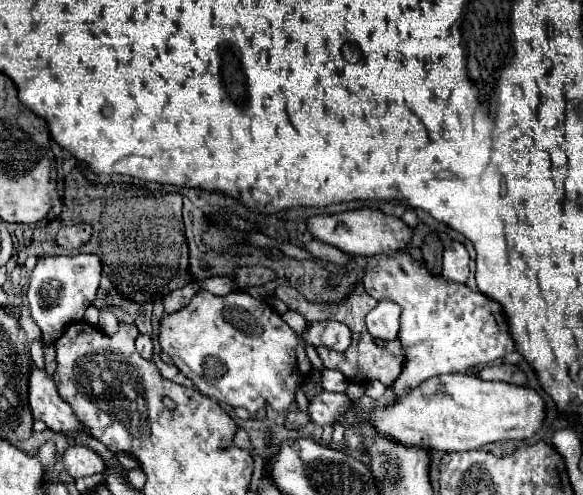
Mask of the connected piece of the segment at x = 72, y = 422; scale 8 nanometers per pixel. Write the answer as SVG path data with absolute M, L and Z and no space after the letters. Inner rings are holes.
M34 369L30 375L30 409L34 419L44 421L48 429L64 435L76 435L88 429L76 419L72 407L60 399L54 379L44 369Z

